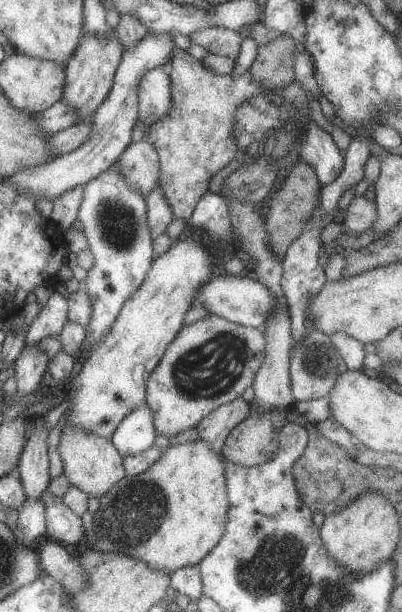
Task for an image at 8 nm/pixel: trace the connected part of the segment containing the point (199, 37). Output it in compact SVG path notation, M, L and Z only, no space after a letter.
M221 26L199 30L189 37L193 44L204 47L210 54L225 56L234 60L240 54L244 39L240 32Z

